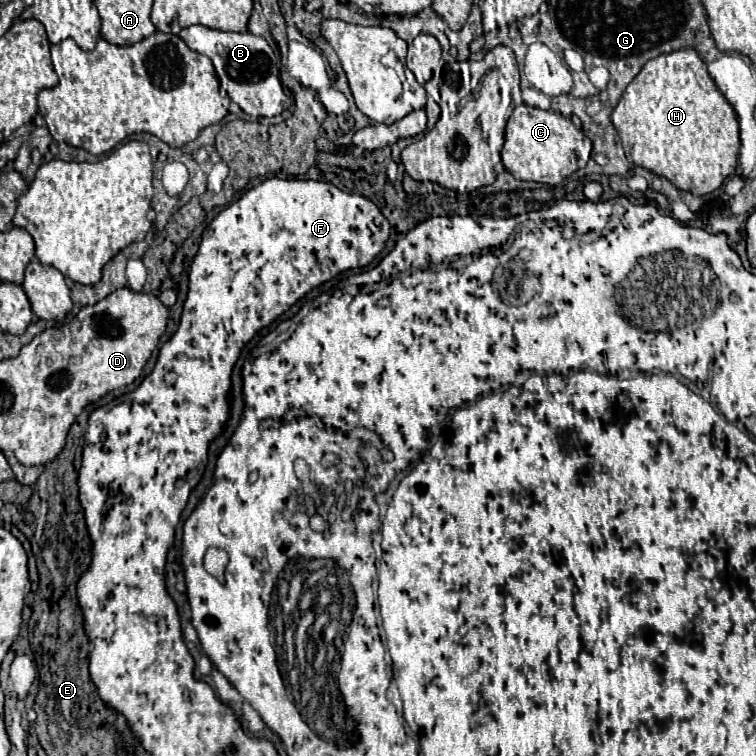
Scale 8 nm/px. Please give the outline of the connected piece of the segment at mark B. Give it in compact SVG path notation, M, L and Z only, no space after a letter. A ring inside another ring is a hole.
M192 25L178 33L186 41L192 51L198 51L212 59L218 79L228 81L226 93L228 97L242 107L244 113L252 117L274 117L280 115L290 105L290 97L284 93L280 83L280 71L274 63L272 47L262 39L248 31L244 33L226 33L218 29L210 29L204 25Z

